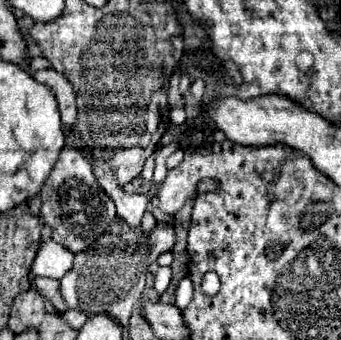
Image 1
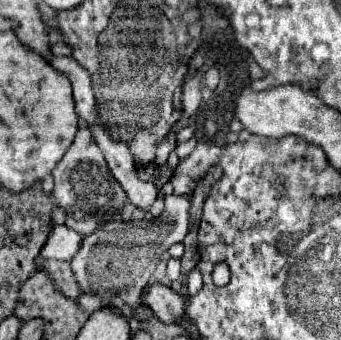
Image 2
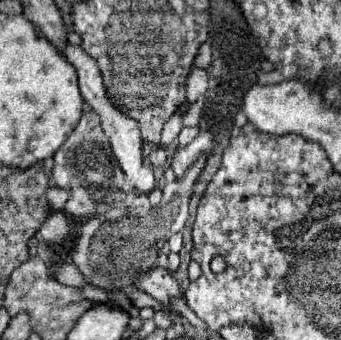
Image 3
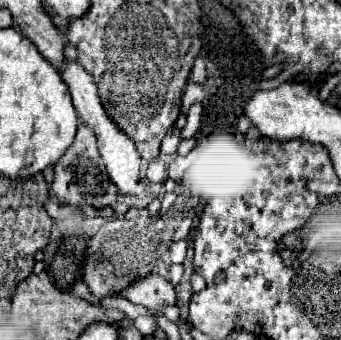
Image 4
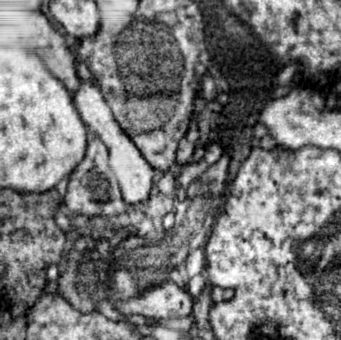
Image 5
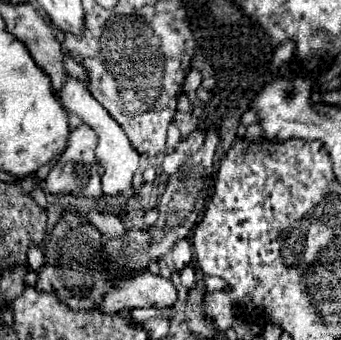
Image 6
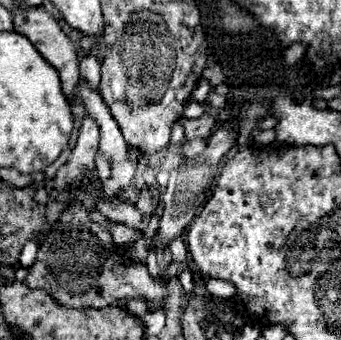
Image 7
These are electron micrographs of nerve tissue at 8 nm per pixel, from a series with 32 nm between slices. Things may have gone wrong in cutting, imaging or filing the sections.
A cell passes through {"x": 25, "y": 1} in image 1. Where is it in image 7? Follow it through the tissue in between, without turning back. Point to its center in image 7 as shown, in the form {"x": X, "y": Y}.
{"x": 82, "y": 9}

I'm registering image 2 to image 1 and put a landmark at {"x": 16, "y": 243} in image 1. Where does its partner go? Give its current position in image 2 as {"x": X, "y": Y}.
{"x": 27, "y": 227}

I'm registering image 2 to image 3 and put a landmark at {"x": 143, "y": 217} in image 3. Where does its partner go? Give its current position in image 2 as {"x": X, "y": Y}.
{"x": 142, "y": 226}

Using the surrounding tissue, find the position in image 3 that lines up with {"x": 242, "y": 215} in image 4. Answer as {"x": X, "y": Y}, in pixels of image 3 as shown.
{"x": 238, "y": 208}

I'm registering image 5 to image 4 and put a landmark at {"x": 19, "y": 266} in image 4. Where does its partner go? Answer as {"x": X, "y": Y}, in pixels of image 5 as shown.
{"x": 35, "y": 284}

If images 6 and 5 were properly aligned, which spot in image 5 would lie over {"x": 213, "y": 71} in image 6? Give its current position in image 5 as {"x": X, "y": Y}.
{"x": 228, "y": 85}

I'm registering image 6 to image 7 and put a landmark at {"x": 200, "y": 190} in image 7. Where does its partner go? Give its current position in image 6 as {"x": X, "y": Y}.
{"x": 201, "y": 189}

